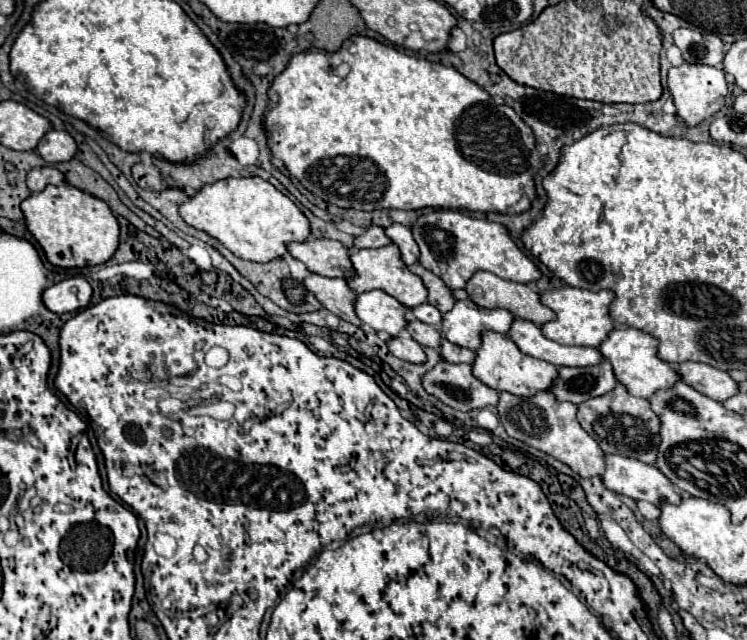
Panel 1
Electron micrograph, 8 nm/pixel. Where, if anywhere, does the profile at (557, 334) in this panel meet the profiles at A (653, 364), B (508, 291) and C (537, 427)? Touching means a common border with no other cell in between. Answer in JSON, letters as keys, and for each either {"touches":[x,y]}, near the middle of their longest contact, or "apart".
{"A":{"touches":[607,336]},"B":{"touches":[549,308]},"C":"apart"}

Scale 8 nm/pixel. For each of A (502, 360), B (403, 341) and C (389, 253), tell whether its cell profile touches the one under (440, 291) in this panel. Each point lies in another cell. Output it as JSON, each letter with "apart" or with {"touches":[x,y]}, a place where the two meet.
{"A":"apart","B":"apart","C":{"touches":[421,280]}}

